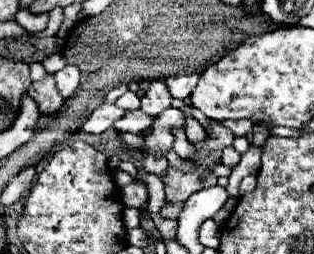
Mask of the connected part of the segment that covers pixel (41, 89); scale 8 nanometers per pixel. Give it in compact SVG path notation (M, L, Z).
M54 75L44 77L42 81L36 81L28 87L28 95L38 101L40 111L44 115L54 115L56 111L60 111L60 107L64 105L64 97L58 93L56 83L54 83Z

